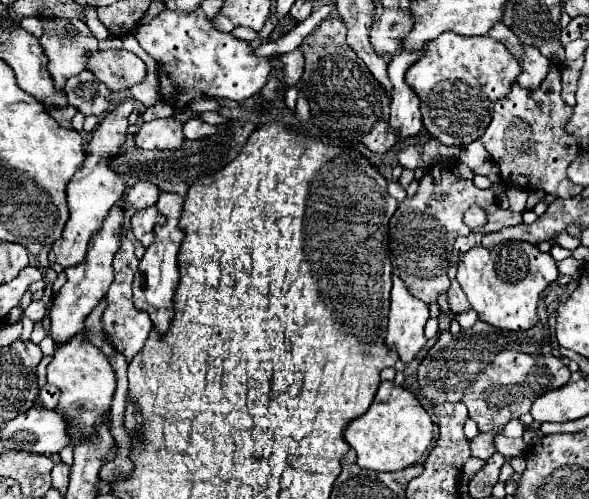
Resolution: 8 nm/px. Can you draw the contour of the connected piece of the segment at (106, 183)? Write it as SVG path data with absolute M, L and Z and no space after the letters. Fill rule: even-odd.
M122 101L120 107L116 107L112 113L108 113L102 119L98 129L92 133L92 139L86 149L88 155L86 155L80 171L76 171L76 175L70 179L70 183L66 187L66 201L68 201L70 219L64 227L64 235L52 245L52 251L56 253L56 263L60 263L64 269L82 263L82 259L86 257L86 249L88 249L88 241L90 241L92 233L102 227L102 221L108 215L110 207L114 207L124 195L126 185L124 185L122 177L116 175L108 167L108 159L112 159L112 155L120 153L120 147L126 141L128 115L132 111L134 111L134 101Z

